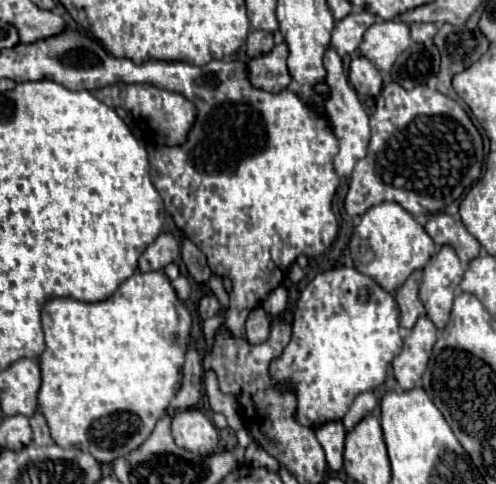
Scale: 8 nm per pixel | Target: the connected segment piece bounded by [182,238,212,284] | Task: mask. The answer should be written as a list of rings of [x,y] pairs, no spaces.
[[[188,238],[182,240],[182,260],[190,272],[190,276],[200,282],[200,284],[206,284],[212,276],[208,264],[206,264],[206,258],[204,254],[198,250],[196,244],[192,244]]]

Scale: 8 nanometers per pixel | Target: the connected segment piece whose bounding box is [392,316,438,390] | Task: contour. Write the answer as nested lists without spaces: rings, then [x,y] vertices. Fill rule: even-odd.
[[[428,316],[418,318],[412,334],[404,340],[402,352],[392,360],[394,376],[404,390],[412,390],[414,384],[422,378],[436,338],[438,328],[434,326],[434,322],[430,322]]]

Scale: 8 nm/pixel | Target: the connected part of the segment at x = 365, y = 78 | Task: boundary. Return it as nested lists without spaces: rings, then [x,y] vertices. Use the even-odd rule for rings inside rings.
[[[364,56],[352,58],[348,80],[354,86],[354,90],[358,94],[364,94],[364,96],[378,96],[380,90],[382,90],[382,76],[380,76],[380,72]]]

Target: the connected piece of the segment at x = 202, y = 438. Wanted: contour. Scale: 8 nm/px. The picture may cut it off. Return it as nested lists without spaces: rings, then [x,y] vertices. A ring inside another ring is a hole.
[[[180,410],[172,418],[172,436],[180,448],[194,454],[212,454],[218,444],[216,426],[198,410]]]

